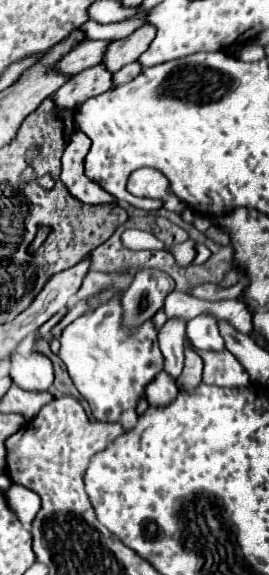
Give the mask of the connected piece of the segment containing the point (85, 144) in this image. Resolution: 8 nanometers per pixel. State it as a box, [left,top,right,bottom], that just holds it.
[61,131,116,205]

